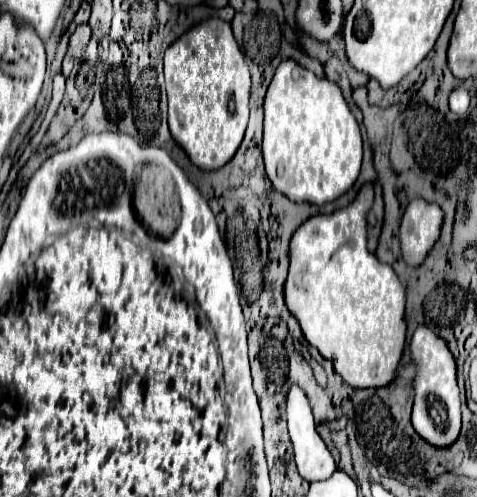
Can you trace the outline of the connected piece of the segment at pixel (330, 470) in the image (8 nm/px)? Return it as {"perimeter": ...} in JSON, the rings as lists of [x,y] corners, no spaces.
{"perimeter":[[[293,385],[289,389],[289,395],[287,395],[287,421],[289,421],[289,435],[291,435],[293,449],[295,449],[295,463],[297,463],[299,475],[305,481],[329,479],[337,471],[335,459],[333,459],[331,451],[327,449],[327,445],[323,443],[323,439],[319,437],[319,433],[315,429],[315,423],[313,423],[311,407],[307,403],[307,397],[305,397],[305,393],[297,385]]]}

